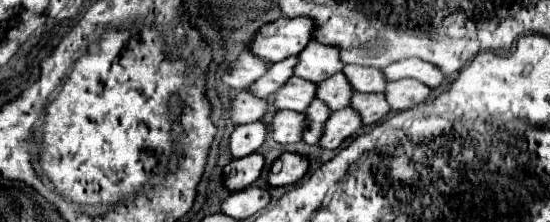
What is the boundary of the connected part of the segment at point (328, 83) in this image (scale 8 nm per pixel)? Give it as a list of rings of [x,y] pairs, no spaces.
[[[335,73],[329,79],[317,83],[317,99],[321,99],[331,111],[347,107],[349,97],[353,97],[353,91],[349,89],[349,81],[345,81],[343,73]]]

